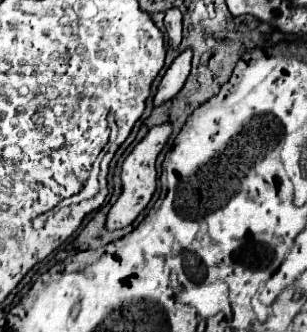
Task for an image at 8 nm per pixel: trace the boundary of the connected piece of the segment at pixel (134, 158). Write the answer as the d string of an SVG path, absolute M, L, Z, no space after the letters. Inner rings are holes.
M170 123L152 127L148 131L148 135L126 157L126 161L122 165L122 195L118 197L118 201L114 203L114 207L108 213L106 229L114 231L114 229L122 229L122 227L130 225L142 213L142 209L148 205L148 201L152 199L152 195L156 191L156 157L162 151L162 147L164 147L166 139L170 137L170 133L172 133L172 125Z

